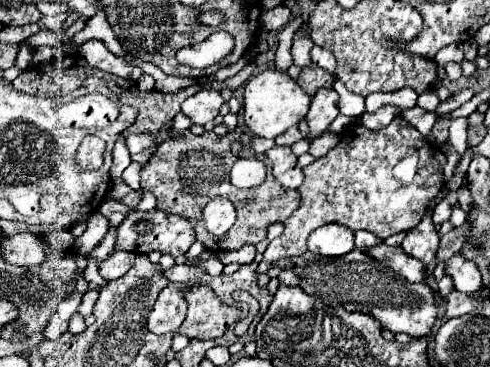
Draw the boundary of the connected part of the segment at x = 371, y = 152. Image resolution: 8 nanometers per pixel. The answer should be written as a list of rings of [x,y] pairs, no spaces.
[[[403,119],[371,131],[359,123],[341,135],[341,141],[325,157],[303,169],[305,181],[299,187],[301,207],[285,221],[285,231],[273,239],[265,251],[267,261],[297,257],[307,251],[307,237],[321,225],[341,223],[353,231],[365,229],[381,239],[415,227],[431,199],[445,185],[445,155],[423,139],[423,135]]]

